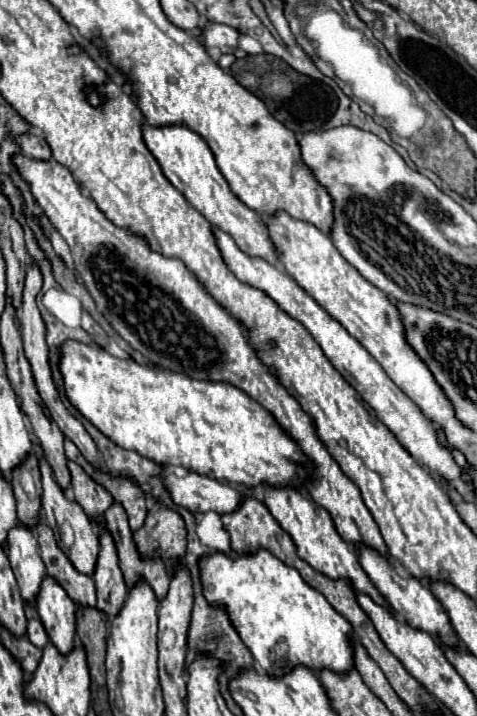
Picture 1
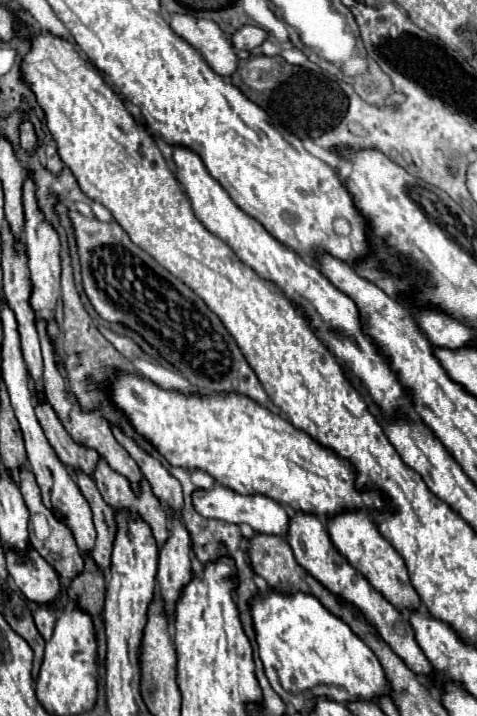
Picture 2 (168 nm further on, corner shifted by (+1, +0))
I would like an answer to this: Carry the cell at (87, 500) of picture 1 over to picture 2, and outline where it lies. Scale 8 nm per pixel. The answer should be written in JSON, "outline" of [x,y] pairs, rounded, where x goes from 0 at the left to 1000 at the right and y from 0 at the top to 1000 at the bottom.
{"outline":[[[92,560],[92,566],[75,566],[75,582],[96,605],[96,613],[105,616],[109,627],[117,630],[122,641],[155,661],[159,655],[172,655],[180,663],[193,666],[201,649],[205,649],[205,633],[193,627],[180,627],[147,613],[147,608],[134,602],[130,591],[122,588],[113,571]]]}

